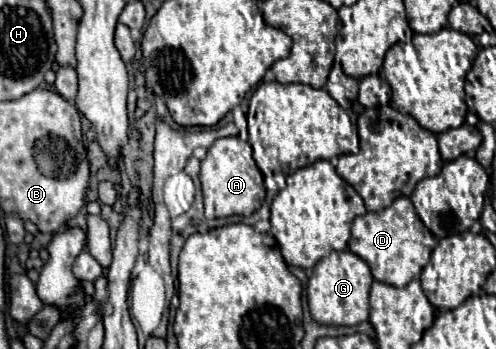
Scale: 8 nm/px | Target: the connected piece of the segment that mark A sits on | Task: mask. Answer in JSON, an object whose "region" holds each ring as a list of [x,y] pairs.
{"region":[[[239,136],[219,138],[213,142],[205,160],[201,161],[201,186],[207,218],[225,218],[233,214],[251,216],[265,200],[264,176],[252,157],[251,144]]]}

